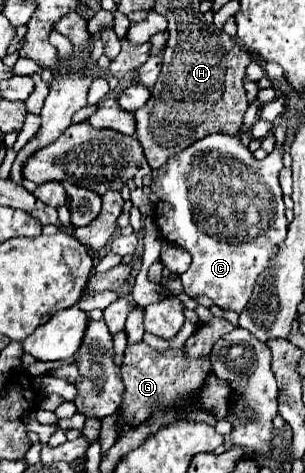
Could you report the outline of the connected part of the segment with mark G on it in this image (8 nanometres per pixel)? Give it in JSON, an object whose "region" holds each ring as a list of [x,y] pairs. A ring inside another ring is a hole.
{"region":[[[139,341],[137,345],[127,345],[125,359],[121,365],[121,379],[125,391],[117,411],[119,417],[115,421],[117,435],[123,431],[123,427],[137,427],[149,423],[153,421],[153,417],[157,417],[157,413],[169,413],[169,411],[175,411],[177,419],[215,425],[217,419],[213,417],[213,413],[205,413],[205,409],[201,409],[197,403],[191,403],[191,399],[199,393],[201,385],[205,385],[209,373],[213,373],[209,357],[189,359],[185,357],[183,349],[157,351],[149,347],[145,341]]]}

